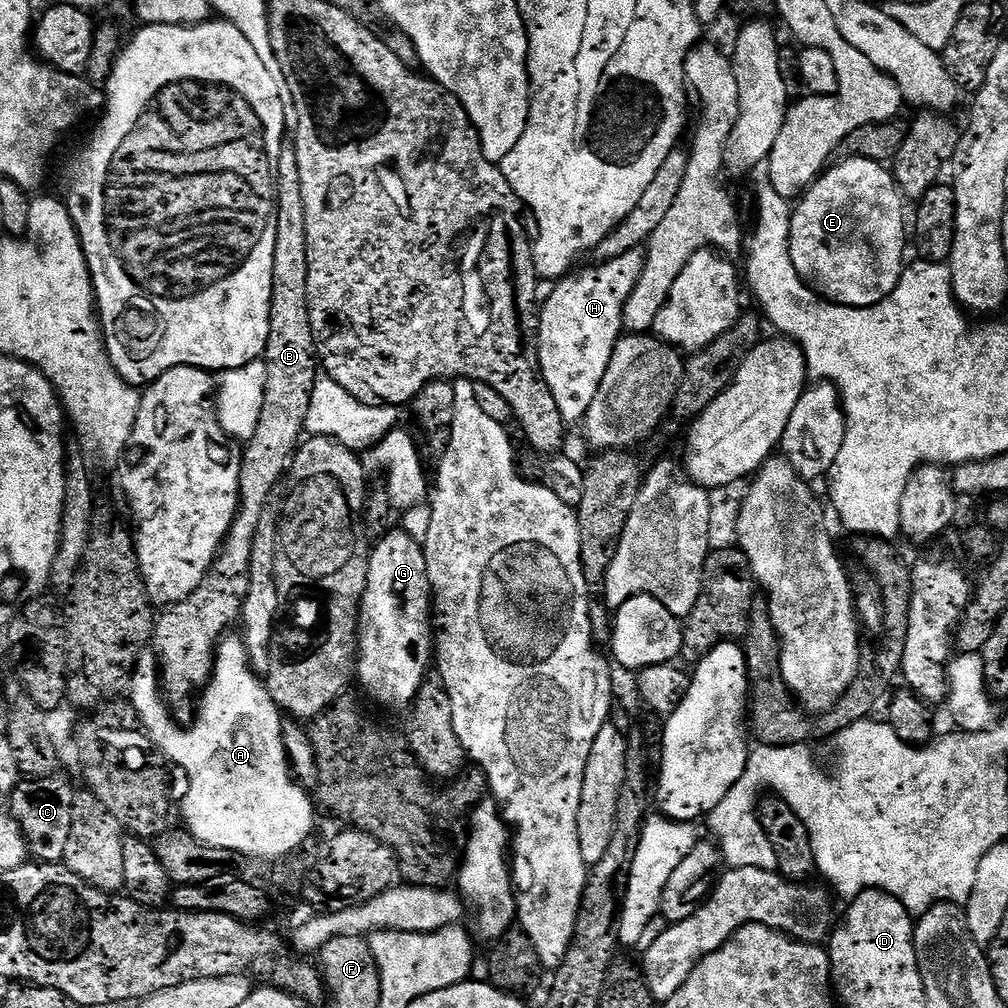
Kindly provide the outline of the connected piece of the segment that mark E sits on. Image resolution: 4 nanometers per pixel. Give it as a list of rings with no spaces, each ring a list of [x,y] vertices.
[[[861,158],[841,159],[833,163],[799,197],[792,213],[790,258],[805,284],[833,304],[845,304],[851,308],[872,308],[882,302],[896,289],[906,267],[904,204],[906,205],[906,200],[896,186],[895,176],[883,163]]]

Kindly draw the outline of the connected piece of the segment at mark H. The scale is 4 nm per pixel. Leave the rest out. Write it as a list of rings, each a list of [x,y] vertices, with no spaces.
[[[635,248],[613,260],[597,263],[597,268],[588,268],[580,273],[577,271],[561,279],[553,287],[557,288],[549,294],[548,301],[545,304],[543,301],[539,309],[540,374],[550,394],[554,394],[554,402],[558,402],[558,410],[566,422],[583,421],[584,415],[590,410],[590,402],[594,402],[594,394],[598,394],[598,386],[602,386],[610,358],[625,331],[624,307],[644,269],[644,253],[644,248]]]

